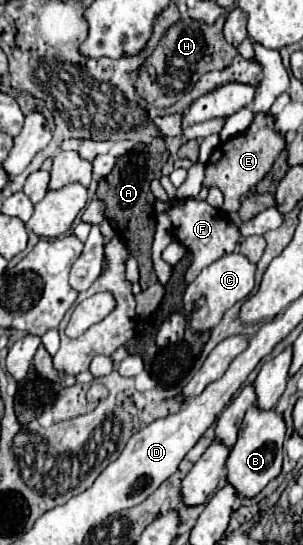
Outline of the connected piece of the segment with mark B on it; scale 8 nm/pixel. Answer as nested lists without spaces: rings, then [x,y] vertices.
[[[249,407],[247,415],[241,423],[237,443],[233,445],[227,457],[227,483],[235,489],[235,493],[243,499],[253,499],[259,495],[265,485],[281,473],[283,461],[283,439],[285,439],[285,421],[281,415],[271,411],[259,411],[257,407]]]

